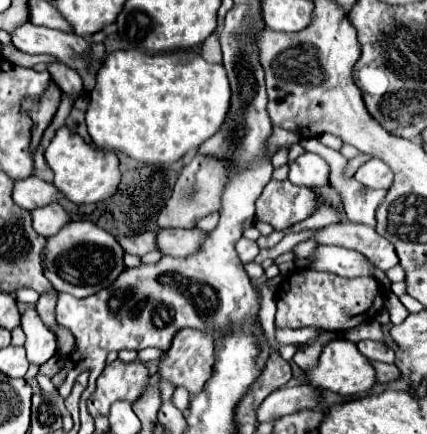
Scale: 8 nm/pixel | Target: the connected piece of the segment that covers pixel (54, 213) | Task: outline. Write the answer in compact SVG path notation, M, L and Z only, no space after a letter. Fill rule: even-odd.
M51 203L51 207L39 207L31 211L31 215L33 215L33 229L43 237L55 235L59 227L65 227L69 223L69 215L59 203Z

